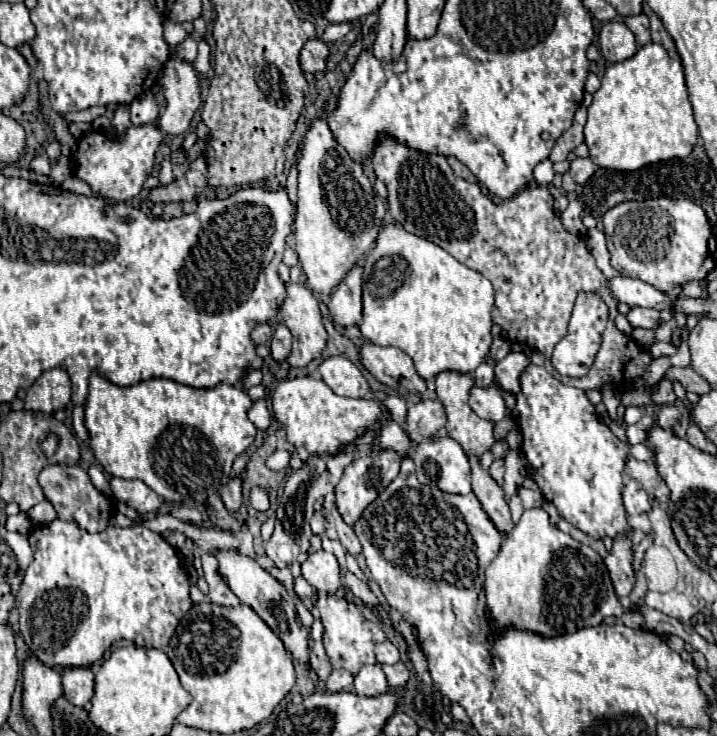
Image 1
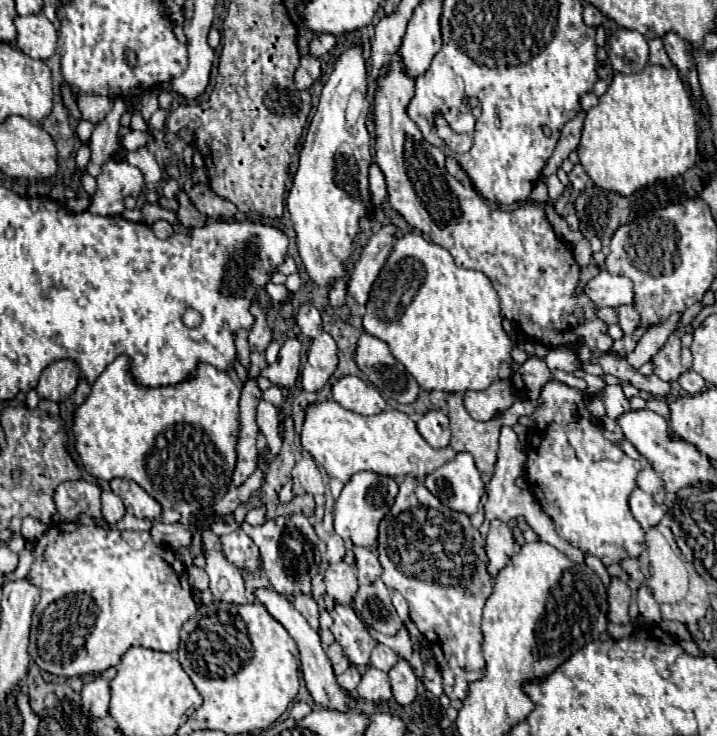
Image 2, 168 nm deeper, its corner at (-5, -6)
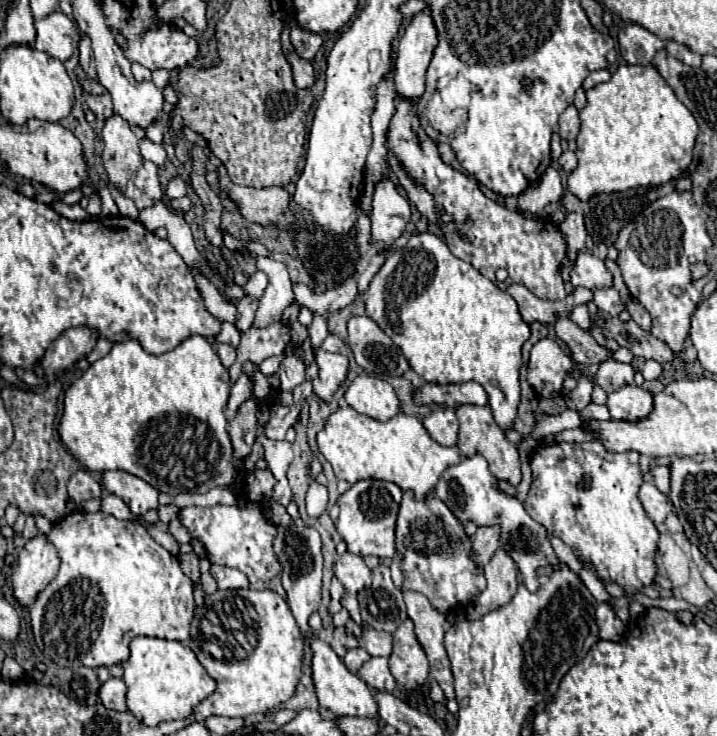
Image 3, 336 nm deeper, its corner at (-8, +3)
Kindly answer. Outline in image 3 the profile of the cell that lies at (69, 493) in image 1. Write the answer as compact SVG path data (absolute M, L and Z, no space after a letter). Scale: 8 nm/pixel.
M82 469L76 471L68 481L68 495L76 503L92 499L92 497L100 497L100 493L102 493L102 487Z

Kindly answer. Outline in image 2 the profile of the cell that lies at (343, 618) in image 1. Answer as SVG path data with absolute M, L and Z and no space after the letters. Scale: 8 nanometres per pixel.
M335 604L329 614L333 618L331 632L335 636L335 642L341 644L347 660L357 668L369 668L371 650L375 648L377 642L369 634L365 622L355 614L351 606L343 604Z

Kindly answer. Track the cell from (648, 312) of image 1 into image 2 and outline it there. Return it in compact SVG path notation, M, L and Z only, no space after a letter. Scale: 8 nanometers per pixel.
M619 306L617 312L619 312L619 326L623 328L625 334L631 334L635 328L641 326L639 312L633 306Z

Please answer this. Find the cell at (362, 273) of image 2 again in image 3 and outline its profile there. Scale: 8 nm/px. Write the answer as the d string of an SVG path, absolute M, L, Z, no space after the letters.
M386 175L376 183L370 219L372 219L372 239L376 243L384 243L386 247L392 245L402 235L406 223L410 221L408 199L404 199L398 193L396 185Z

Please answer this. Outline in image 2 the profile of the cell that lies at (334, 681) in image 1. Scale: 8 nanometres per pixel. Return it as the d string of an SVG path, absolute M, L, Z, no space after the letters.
M349 666L343 674L339 674L339 676L337 676L339 686L341 686L343 690L347 690L349 694L353 694L353 692L355 692L355 688L357 688L359 680L361 680L361 674L359 674L359 670L357 670L355 666Z

